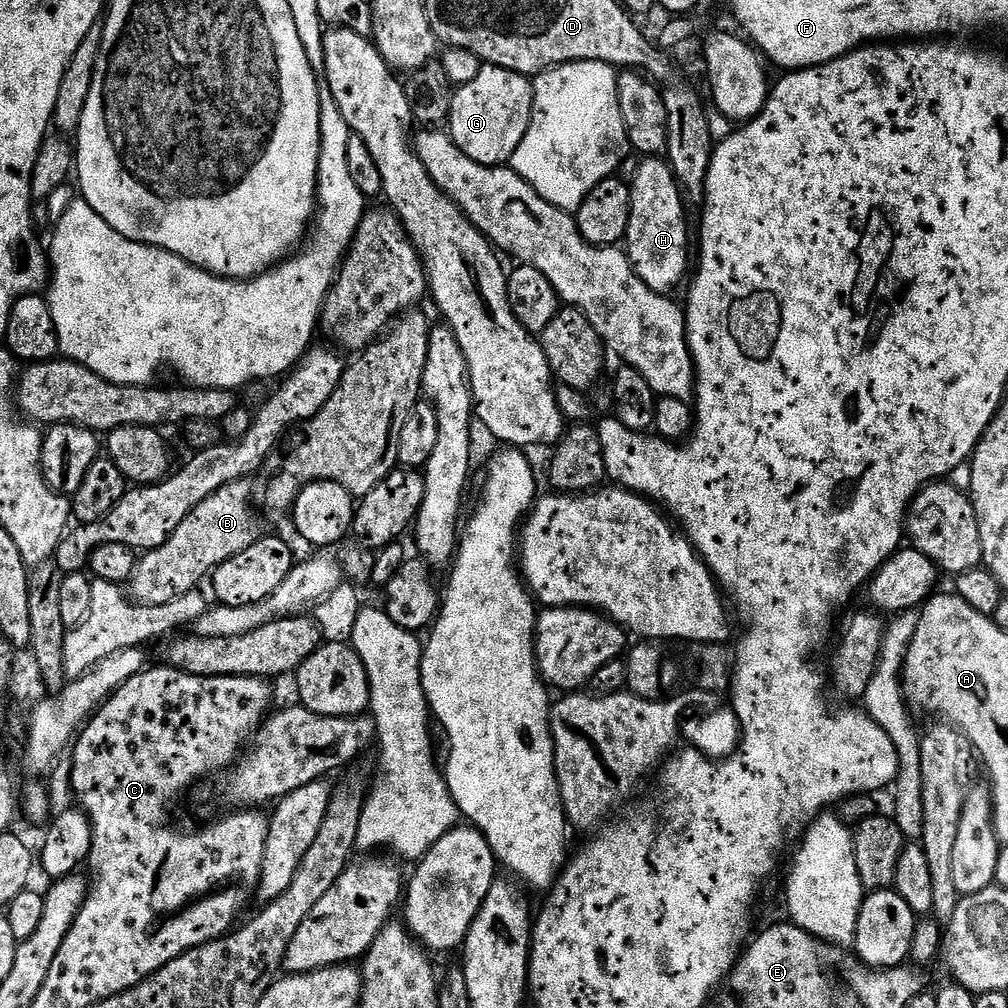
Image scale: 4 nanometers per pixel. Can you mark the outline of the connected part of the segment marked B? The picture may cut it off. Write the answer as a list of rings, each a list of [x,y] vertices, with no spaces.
[[[235,480],[198,502],[162,546],[147,549],[135,561],[130,577],[133,601],[160,604],[193,591],[203,576],[205,579],[219,564],[261,539],[262,532],[252,521],[252,504],[248,501],[252,492],[246,485],[244,480]]]

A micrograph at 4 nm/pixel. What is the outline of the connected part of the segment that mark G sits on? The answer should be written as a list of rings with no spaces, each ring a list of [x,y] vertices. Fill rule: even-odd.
[[[484,66],[473,81],[453,91],[446,131],[462,154],[494,168],[511,161],[530,126],[531,117],[532,80],[505,68]]]

